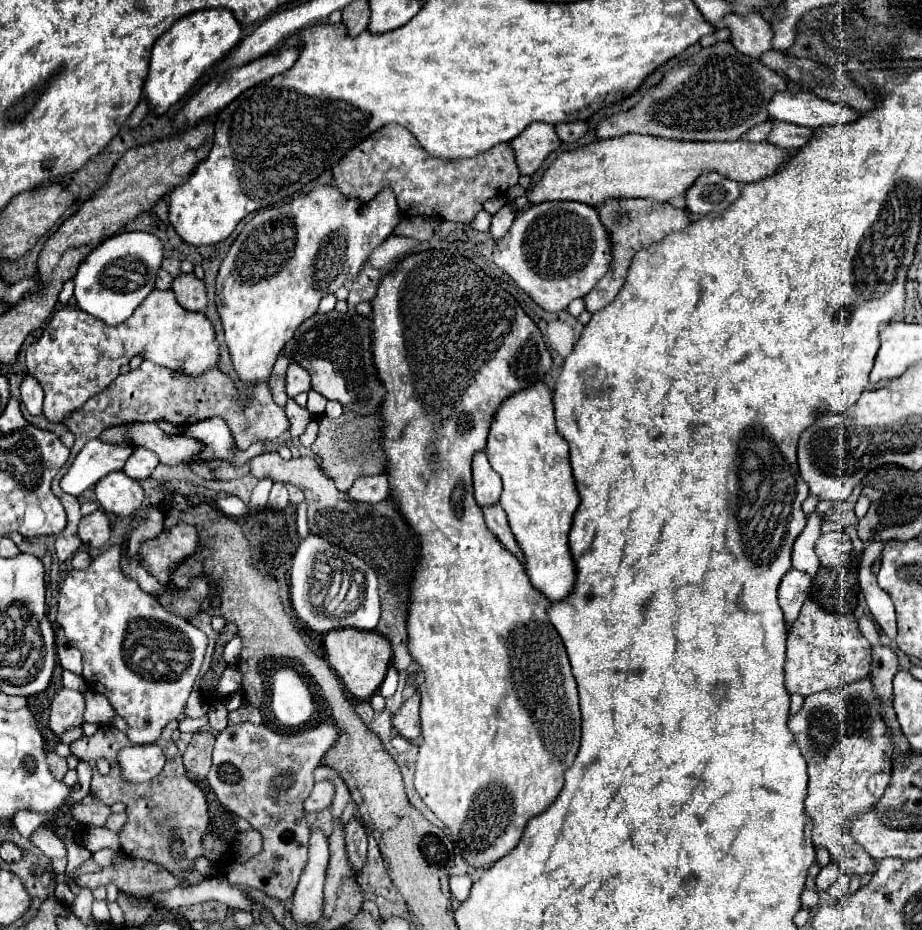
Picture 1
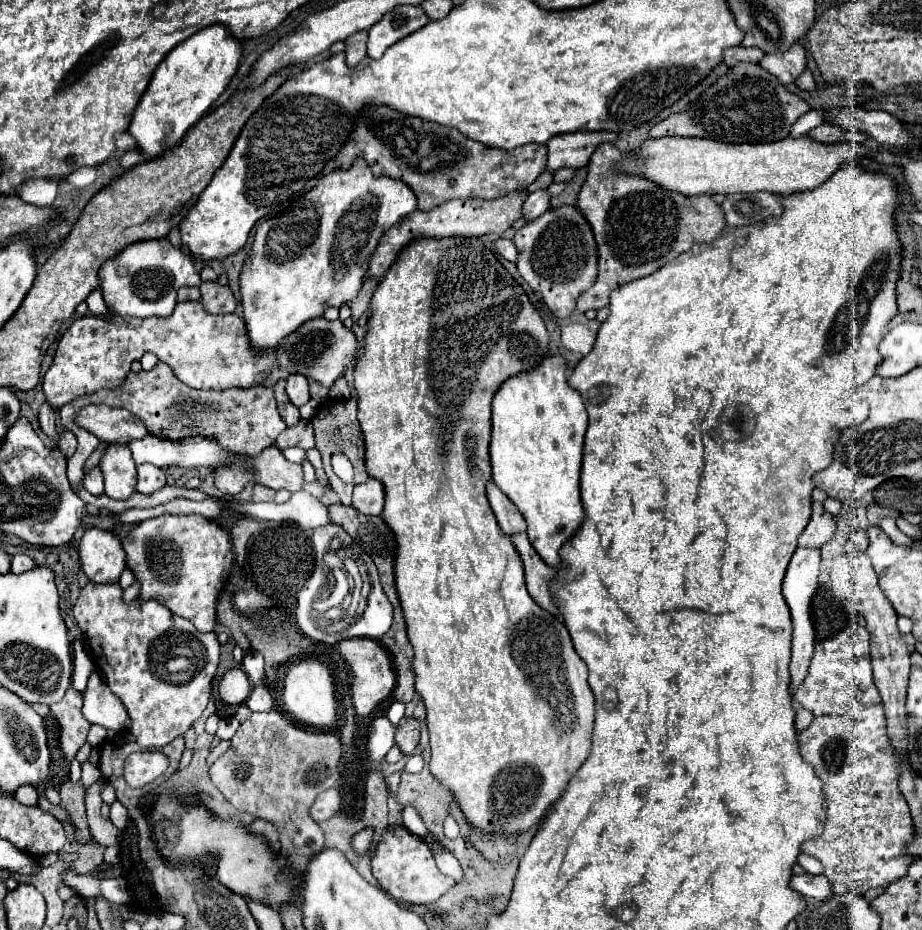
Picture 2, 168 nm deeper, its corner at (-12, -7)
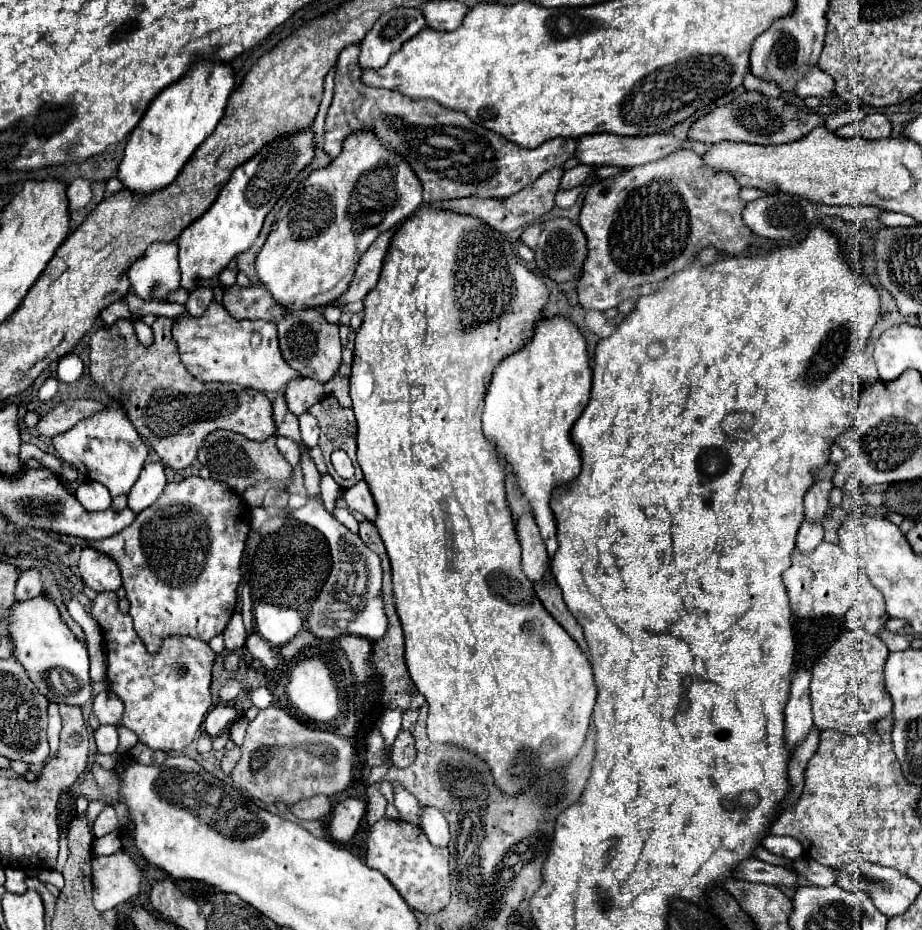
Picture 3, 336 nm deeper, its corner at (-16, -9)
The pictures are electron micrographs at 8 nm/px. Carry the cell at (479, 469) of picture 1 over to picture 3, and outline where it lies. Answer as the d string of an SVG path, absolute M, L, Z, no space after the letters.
M530 512L520 514L518 520L514 522L514 526L516 526L518 544L522 548L522 570L532 582L536 582L544 576L548 562L550 562L546 548L544 548L544 542L540 538L538 526L536 526Z

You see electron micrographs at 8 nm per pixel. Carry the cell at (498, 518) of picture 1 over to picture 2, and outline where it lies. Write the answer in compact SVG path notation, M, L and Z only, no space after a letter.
M514 534L512 538L514 548L520 554L520 560L524 564L524 572L526 572L526 588L530 592L530 596L534 598L534 602L538 606L542 606L544 610L548 610L550 614L554 614L556 618L560 618L558 608L552 602L550 596L550 580L556 576L556 568L548 566L538 554L536 550L532 550L532 544L528 542L526 534Z

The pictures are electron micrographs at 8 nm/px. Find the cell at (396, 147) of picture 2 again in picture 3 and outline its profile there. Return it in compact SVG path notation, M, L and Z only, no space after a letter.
M350 44L342 50L338 58L338 70L336 70L336 86L334 86L334 100L330 104L328 116L326 116L326 132L324 132L324 150L336 158L342 152L344 138L360 132L370 130L376 134L376 138L394 154L404 158L408 166L416 172L418 180L424 186L424 202L436 202L436 200L452 200L452 198L464 198L464 196L478 196L478 198L506 198L516 194L518 190L530 186L534 180L538 180L546 170L560 168L576 150L576 144L572 138L554 138L544 144L540 144L534 150L520 148L496 132L490 132L476 122L468 120L462 112L452 112L446 108L440 108L436 104L418 104L414 100L408 100L406 96L400 96L396 90L384 90L384 88L368 88L360 84L362 68L358 64L360 44Z

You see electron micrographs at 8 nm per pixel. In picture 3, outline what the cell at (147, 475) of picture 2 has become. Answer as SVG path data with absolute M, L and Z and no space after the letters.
M158 462L146 464L140 472L140 478L136 480L132 492L128 494L128 508L132 508L134 512L142 512L144 508L148 508L150 504L154 504L166 486L166 474L164 474L164 466Z

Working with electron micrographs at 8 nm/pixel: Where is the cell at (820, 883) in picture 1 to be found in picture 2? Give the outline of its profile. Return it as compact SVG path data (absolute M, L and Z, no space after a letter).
M798 874L798 876L792 876L790 886L792 886L792 890L796 890L804 896L816 898L816 900L826 900L832 894L832 888L830 888L830 882L826 876Z

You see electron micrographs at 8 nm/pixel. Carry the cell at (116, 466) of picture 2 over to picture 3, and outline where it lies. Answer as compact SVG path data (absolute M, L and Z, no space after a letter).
M112 402L104 412L92 416L90 420L82 420L64 434L54 436L52 444L66 464L82 472L86 478L104 484L110 490L112 498L128 494L132 490L148 456L148 448L140 440L120 402Z

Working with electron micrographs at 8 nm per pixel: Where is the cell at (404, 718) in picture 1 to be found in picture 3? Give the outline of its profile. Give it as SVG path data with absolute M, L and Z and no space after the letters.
M402 730L394 744L392 744L392 764L398 766L398 768L404 768L404 766L410 766L416 758L416 746L414 746L414 736L408 732L408 730Z

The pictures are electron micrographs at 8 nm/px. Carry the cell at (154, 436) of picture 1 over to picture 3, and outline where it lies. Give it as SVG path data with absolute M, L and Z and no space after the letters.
M68 400L58 404L54 410L44 414L38 422L38 432L42 436L56 436L60 432L70 430L76 426L80 420L86 420L94 416L96 412L102 412L104 404L98 400Z

